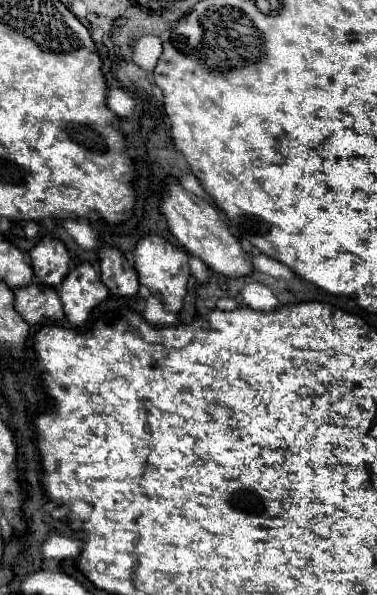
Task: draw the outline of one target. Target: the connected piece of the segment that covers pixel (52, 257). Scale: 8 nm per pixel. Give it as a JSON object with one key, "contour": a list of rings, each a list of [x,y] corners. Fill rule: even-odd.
{"contour":[[[44,237],[30,251],[30,259],[32,259],[32,269],[34,269],[38,283],[58,289],[70,265],[70,255],[66,247],[58,239]]]}

